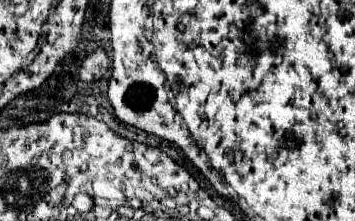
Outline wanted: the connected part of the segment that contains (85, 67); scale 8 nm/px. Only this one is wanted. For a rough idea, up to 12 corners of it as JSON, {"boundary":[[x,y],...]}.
{"boundary":[[96,47],[80,65],[84,83],[98,81],[110,67],[108,55]]}

